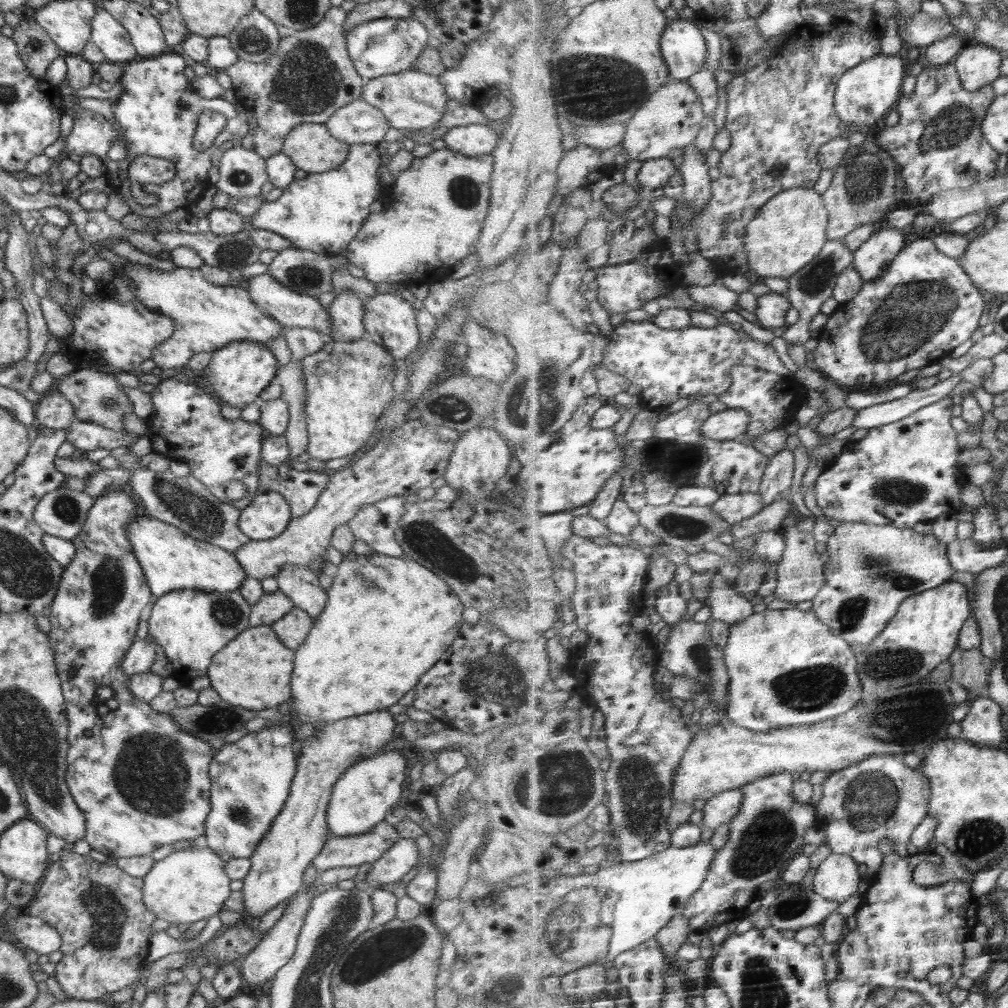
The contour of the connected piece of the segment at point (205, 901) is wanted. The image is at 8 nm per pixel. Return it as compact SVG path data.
M201 841L194 847L174 849L166 858L154 861L148 875L144 876L142 899L156 919L171 924L192 925L198 920L208 920L219 915L232 892L232 880L226 875L225 864L225 860Z

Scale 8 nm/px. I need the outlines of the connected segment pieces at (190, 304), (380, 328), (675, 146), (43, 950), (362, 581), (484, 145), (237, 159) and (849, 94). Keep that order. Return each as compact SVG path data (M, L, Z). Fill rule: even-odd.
M125 259L121 270L134 285L138 302L175 322L174 336L160 343L151 354L158 368L183 367L195 354L212 352L237 340L256 341L268 346L270 341L284 337L281 335L284 326L272 316L268 317L262 308L254 304L248 290L237 283L217 286L206 280L199 269L177 267L168 272Z
M376 293L366 298L363 305L363 321L368 338L385 347L394 359L405 359L414 354L421 338L417 327L417 310L411 305L411 298L401 294Z
M671 80L654 93L638 110L638 114L627 122L629 129L626 131L623 146L629 154L628 158L646 162L678 156L700 136L705 117L704 103L690 82Z
M22 913L18 918L2 920L2 924L6 927L5 930L10 932L12 940L22 944L25 949L33 950L39 956L48 956L60 950L62 946L58 931L40 918L32 918Z
M352 551L346 553L342 560L333 568L333 583L327 590L327 601L324 610L312 625L305 641L296 650L294 658L294 674L290 680L290 688L294 692L294 710L290 716L290 723L296 730L306 728L308 724L316 721L337 721L340 719L357 717L361 714L373 713L378 710L388 709L396 704L407 692L414 689L420 678L426 674L435 662L438 662L444 651L454 642L458 629L465 623L462 617L465 606L461 603L459 596L444 582L434 571L406 557L387 557L383 554L371 552L370 555L358 555Z
M489 124L452 127L443 136L445 148L469 157L490 155L497 147L500 134Z
M236 143L219 158L219 176L215 186L230 199L259 196L262 186L269 181L266 159L255 149L250 150Z
M899 54L881 55L849 70L849 73L841 78L837 88L835 107L841 119L849 125L859 125L863 130L880 122L880 118L889 116L895 110L896 102L900 101L900 96L903 96L902 86L906 80L906 72L906 62Z

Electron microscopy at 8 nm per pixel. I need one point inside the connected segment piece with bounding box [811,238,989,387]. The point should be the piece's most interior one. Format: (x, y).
(925, 305)

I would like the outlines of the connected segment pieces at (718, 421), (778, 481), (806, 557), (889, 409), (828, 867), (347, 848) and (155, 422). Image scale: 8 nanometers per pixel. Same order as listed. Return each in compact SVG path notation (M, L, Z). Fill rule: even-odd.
M728 408L706 420L702 436L716 442L741 440L750 429L750 419L748 410Z
M790 448L782 450L782 454L771 458L771 464L768 466L760 490L765 506L771 505L782 492L792 488L794 472L796 472L796 456Z
M796 523L792 527L784 527L779 530L786 536L786 550L784 560L779 568L779 585L776 597L792 603L814 600L827 583L825 570L828 562L822 560L822 554L818 552L818 540L813 533L804 533Z
M956 373L949 379L939 381L936 385L926 390L918 388L915 392L912 392L912 395L908 395L906 398L866 408L866 410L862 410L858 414L854 427L856 429L872 430L904 420L912 414L919 412L922 408L937 404L940 400L950 396L952 390L962 380L962 376Z
M832 852L817 870L815 892L840 904L850 900L864 879L859 864L849 854Z
M384 820L364 834L329 837L312 864L320 874L329 868L373 863L400 838L395 825Z
M170 377L163 380L158 386L150 390L150 399L154 405L154 413L146 421L148 433L146 434L152 441L152 450L172 461L181 461L190 468L192 476L200 480L209 490L212 496L218 498L226 504L244 508L258 494L258 463L261 460L261 449L264 434L260 424L245 422L241 418L237 420L226 420L220 414L221 406L218 398L212 398L211 394L206 394L202 387L195 383L184 383ZM231 481L244 483L248 493L239 500L232 500L226 496L226 484Z

